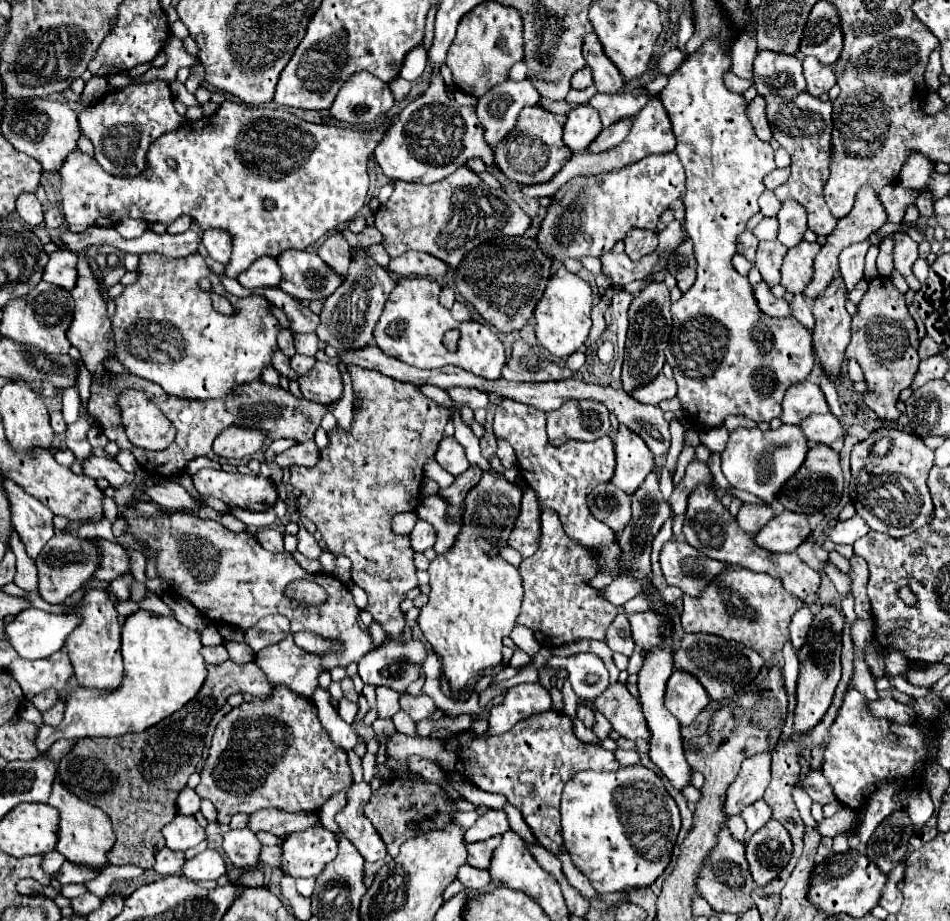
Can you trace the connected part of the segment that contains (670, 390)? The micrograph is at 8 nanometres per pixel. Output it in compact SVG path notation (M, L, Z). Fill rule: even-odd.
M660 373L650 385L646 387L640 387L634 391L634 399L640 401L640 403L652 403L652 405L658 405L660 401L666 401L666 399L672 399L676 397L676 381L674 379L666 379L664 373Z

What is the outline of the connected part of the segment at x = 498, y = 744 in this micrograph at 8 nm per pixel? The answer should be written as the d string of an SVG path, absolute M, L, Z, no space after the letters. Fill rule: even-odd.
M546 711L522 719L510 731L494 737L476 735L472 731L458 733L450 739L430 739L430 737L408 737L402 733L394 733L386 745L388 763L376 767L376 775L388 783L394 779L394 771L408 771L406 759L410 755L420 755L438 763L448 775L464 775L476 787L488 793L500 793L514 805L524 821L528 823L530 831L534 833L536 841L548 849L552 855L566 853L562 841L562 825L560 825L560 795L566 781L584 769L594 771L616 771L620 763L616 761L614 753L602 749L600 745L582 743L574 735L572 719L564 713Z

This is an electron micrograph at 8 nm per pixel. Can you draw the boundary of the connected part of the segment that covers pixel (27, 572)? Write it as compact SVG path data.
M18 533L12 535L10 549L12 549L12 553L16 555L16 577L14 577L14 583L16 583L22 591L26 591L26 593L38 591L38 571L36 571L36 565L34 565L34 561L26 555L24 545L22 545L20 539L18 539Z

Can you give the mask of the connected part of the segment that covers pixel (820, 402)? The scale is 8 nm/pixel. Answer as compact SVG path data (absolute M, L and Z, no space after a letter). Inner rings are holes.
M810 379L794 383L794 387L788 387L784 401L782 401L782 423L798 425L802 419L806 419L812 413L828 413L828 405L824 399L822 389L812 383Z

